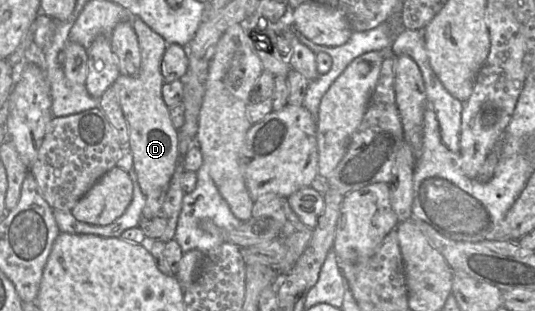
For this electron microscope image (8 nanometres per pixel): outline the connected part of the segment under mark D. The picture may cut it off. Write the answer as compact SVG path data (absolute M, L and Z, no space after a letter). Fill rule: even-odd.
M139 17L133 18L132 25L141 52L140 70L136 76L120 74L112 86L129 126L128 145L133 155L133 169L146 197L158 188L169 186L178 163L178 130L173 126L170 108L162 97L162 59L168 43Z

